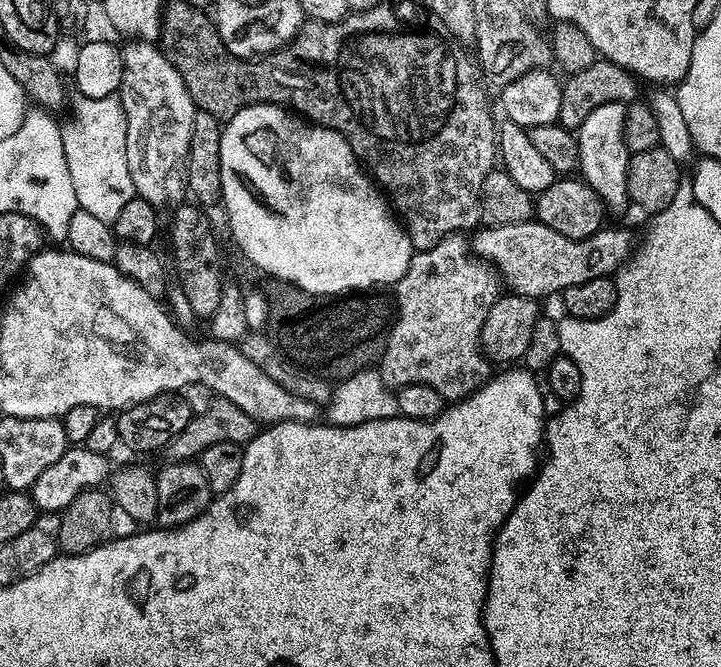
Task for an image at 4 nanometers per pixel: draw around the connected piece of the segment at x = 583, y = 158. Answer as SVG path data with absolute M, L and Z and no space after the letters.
M622 104L598 106L598 110L594 110L594 114L590 114L575 133L580 155L579 175L603 198L609 209L629 207L630 204L626 186L630 153L624 141L627 114L628 109Z

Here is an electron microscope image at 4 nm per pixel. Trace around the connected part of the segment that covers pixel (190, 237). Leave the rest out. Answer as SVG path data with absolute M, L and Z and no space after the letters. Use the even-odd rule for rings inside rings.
M184 202L172 216L172 260L176 263L178 285L185 291L187 301L197 318L210 318L222 302L226 277L220 269L220 244L203 207Z

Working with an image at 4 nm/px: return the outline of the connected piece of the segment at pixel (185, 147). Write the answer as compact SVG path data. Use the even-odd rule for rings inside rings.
M141 38L128 43L130 44L123 45L121 51L124 65L118 91L120 105L126 114L126 166L130 166L130 178L136 187L137 196L157 206L176 206L186 196L184 175L190 150L190 134L194 130L194 118L198 109L186 90L186 82L182 82L182 74L178 74L178 70L155 43Z

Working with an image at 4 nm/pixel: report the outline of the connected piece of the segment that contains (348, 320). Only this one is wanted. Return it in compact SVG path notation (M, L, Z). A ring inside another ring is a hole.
M275 278L262 288L268 298L270 336L292 364L329 382L341 382L356 372L379 365L394 323L394 308L380 294L319 296Z

